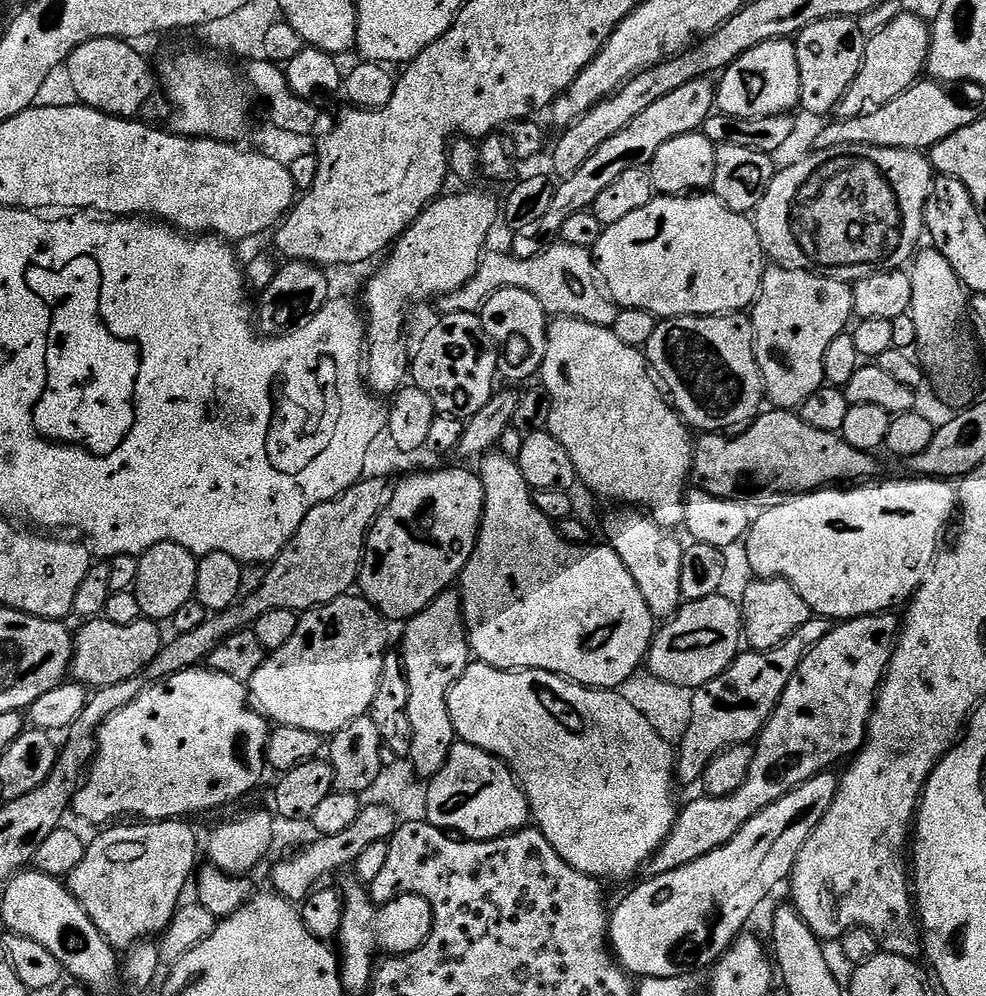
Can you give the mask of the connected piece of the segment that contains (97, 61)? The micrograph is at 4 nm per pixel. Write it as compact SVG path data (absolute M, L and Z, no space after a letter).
M105 36L82 42L82 46L68 55L66 65L68 80L72 83L73 94L76 95L73 97L87 108L105 112L107 116L139 117L139 112L151 102L152 95L158 92L158 76L136 48L139 47L127 40Z

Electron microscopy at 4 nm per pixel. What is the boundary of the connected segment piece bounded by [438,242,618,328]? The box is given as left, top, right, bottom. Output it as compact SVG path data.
M553 242L544 252L534 258L519 260L518 257L504 252L492 252L480 257L478 270L458 290L448 296L439 297L440 312L479 313L484 301L492 297L500 288L526 290L538 298L549 317L569 316L575 320L585 320L603 328L611 328L616 320L618 305L608 295L597 271L593 253L587 248L570 246L563 242Z

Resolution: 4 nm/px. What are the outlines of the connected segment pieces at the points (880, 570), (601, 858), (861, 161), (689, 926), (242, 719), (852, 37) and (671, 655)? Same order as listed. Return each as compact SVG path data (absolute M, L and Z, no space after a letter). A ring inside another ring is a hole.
M907 478L908 480L884 480L879 482L864 482L859 486L848 486L843 492L843 487L829 486L814 492L801 492L789 495L781 504L772 504L760 517L751 521L743 545L744 556L748 559L748 568L753 573L753 577L761 580L789 580L802 594L802 602L817 617L825 617L832 622L843 622L858 619L862 616L874 616L887 613L889 610L896 610L896 607L907 605L919 590L920 584L928 576L928 571L935 564L938 555L936 547L940 544L940 535L944 532L944 527L948 524L948 519L954 516L958 508L958 488L955 483L949 482L944 478Z
M479 662L469 663L468 669L458 678L458 682L448 695L450 722L454 726L457 737L470 746L478 746L478 750L486 750L492 756L508 765L508 769L516 775L516 781L526 794L531 819L535 827L544 835L546 842L554 846L554 850L568 863L571 868L582 874L601 881L624 880L632 876L640 867L647 865L652 857L671 834L672 826L678 815L678 804L672 797L672 783L677 783L676 757L677 749L659 736L658 731L636 710L622 698L619 691L607 688L588 688L585 684L575 684L564 676L559 676L546 670L526 668L514 672L491 668L489 664Z
M843 144L833 148L821 148L813 151L813 156L808 156L805 160L800 160L797 164L792 164L789 168L781 167L777 171L776 177L770 182L762 202L754 213L754 223L756 233L760 239L760 245L764 247L764 255L773 265L781 268L797 268L803 272L815 272L830 276L834 280L845 282L855 282L861 280L863 276L873 276L876 272L890 272L900 270L913 259L917 251L916 243L920 240L920 235L925 235L924 207L928 201L928 195L932 189L934 179L934 169L931 159L923 151L915 152L905 148L879 148L878 146L854 146L853 144Z
M832 770L819 772L811 780L790 790L772 805L754 814L741 826L740 832L721 848L669 873L649 875L645 884L626 893L620 905L611 913L608 925L608 939L616 963L636 978L674 978L676 975L707 969L713 961L728 953L733 942L747 929L744 927L759 910L760 903L783 880L785 883L791 877L798 854L802 846L806 846L806 838L810 838L834 802L840 785L837 773L834 773Z
M199 667L187 668L166 680L157 680L149 683L134 702L130 702L122 710L112 713L96 734L96 749L86 779L76 791L74 812L77 812L88 824L108 826L121 818L139 818L144 822L159 822L177 818L192 818L196 811L208 812L211 808L220 808L227 800L240 800L266 773L266 753L268 751L268 738L270 735L269 721L260 716L251 706L248 689L245 681L226 678L222 674L211 670L201 670Z
M831 16L828 20L819 20L806 26L795 37L796 61L800 75L799 107L805 108L812 116L824 116L835 113L842 102L846 90L860 72L866 32L859 28L855 19L846 16Z
M724 595L687 601L653 635L646 661L649 673L662 682L695 690L718 678L731 666L742 648L742 608Z

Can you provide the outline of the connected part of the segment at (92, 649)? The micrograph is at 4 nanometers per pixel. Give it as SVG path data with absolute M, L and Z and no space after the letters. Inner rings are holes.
M92 618L81 624L84 625L80 633L77 631L74 636L70 676L75 683L92 690L140 676L162 647L161 625L147 618L138 619L130 626L114 626L114 622L103 618Z

